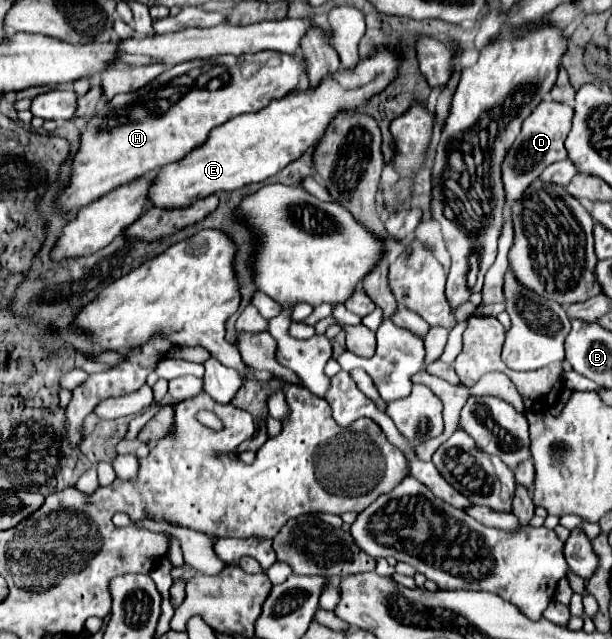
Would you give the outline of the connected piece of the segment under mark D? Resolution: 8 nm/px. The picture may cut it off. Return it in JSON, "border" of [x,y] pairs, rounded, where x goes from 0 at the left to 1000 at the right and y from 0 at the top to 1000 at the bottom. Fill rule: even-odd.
{"border":[[[884,158],[877,171],[858,186],[855,205],[848,208],[845,221],[838,224],[835,236],[828,239],[822,252],[822,290],[825,290],[828,311],[835,315],[848,311],[855,299],[884,274],[884,268],[894,258],[926,246],[920,221],[930,208],[933,189],[936,189],[936,167],[923,161],[910,161],[910,158]]]}

